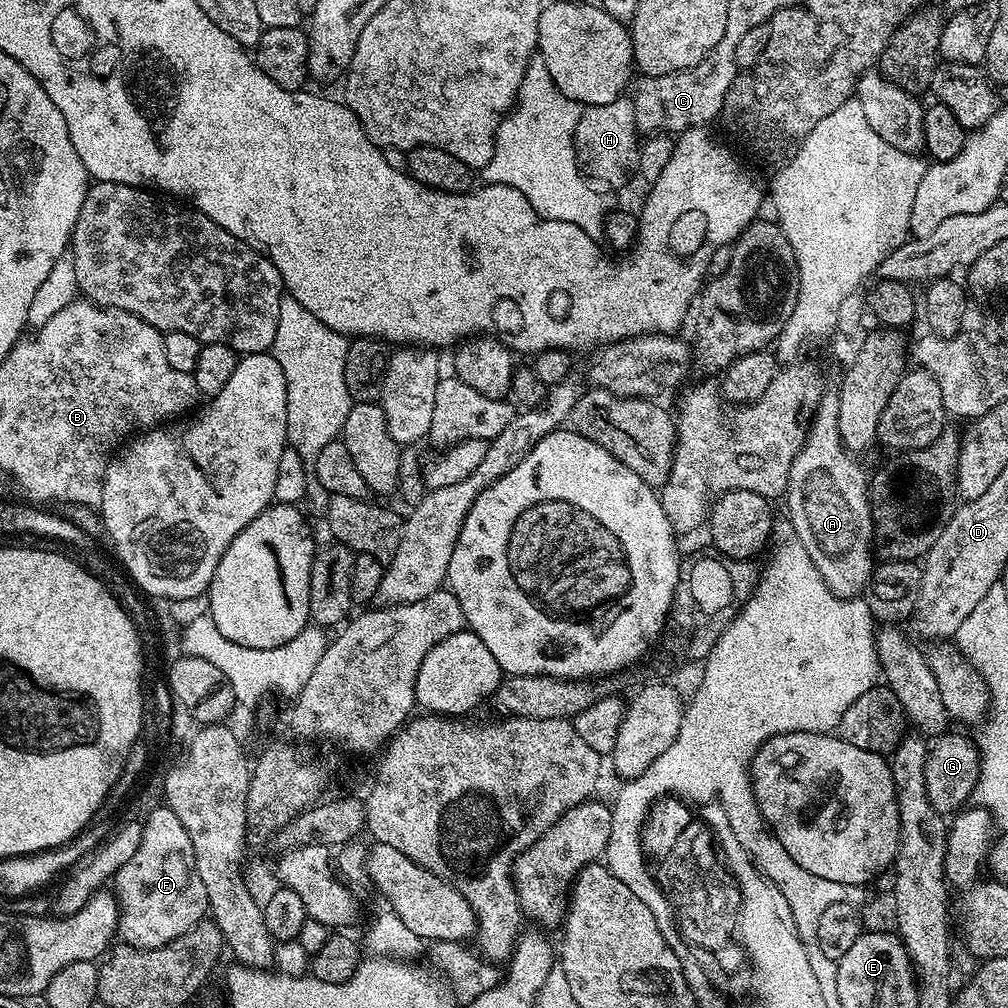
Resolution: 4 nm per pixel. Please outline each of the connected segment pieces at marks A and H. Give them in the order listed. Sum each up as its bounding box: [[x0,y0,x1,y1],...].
[[786,394,874,601],[573,96,640,188]]

